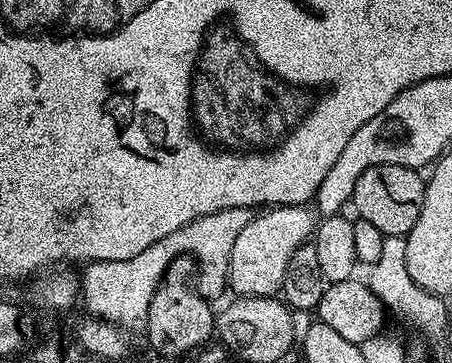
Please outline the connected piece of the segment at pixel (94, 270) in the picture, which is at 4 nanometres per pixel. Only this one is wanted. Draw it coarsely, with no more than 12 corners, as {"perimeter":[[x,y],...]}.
{"perimeter":[[254,212],[199,217],[127,261],[90,262],[88,314],[144,324],[174,259],[192,257],[196,290],[227,291],[231,249]]}

